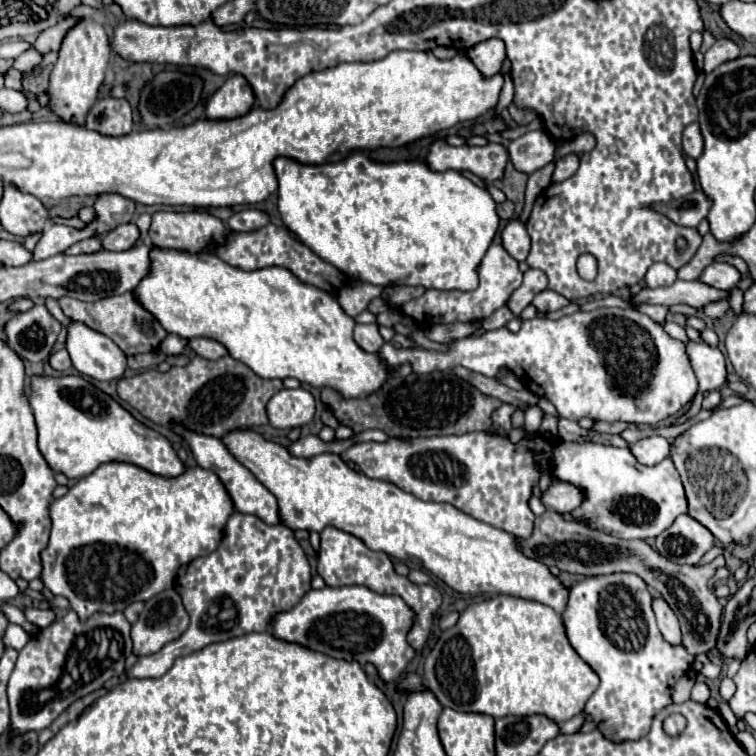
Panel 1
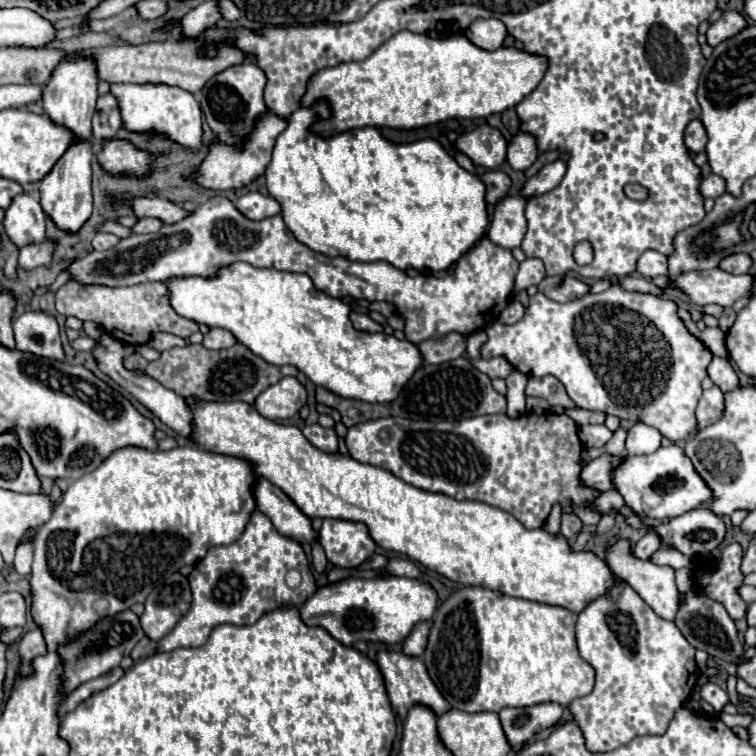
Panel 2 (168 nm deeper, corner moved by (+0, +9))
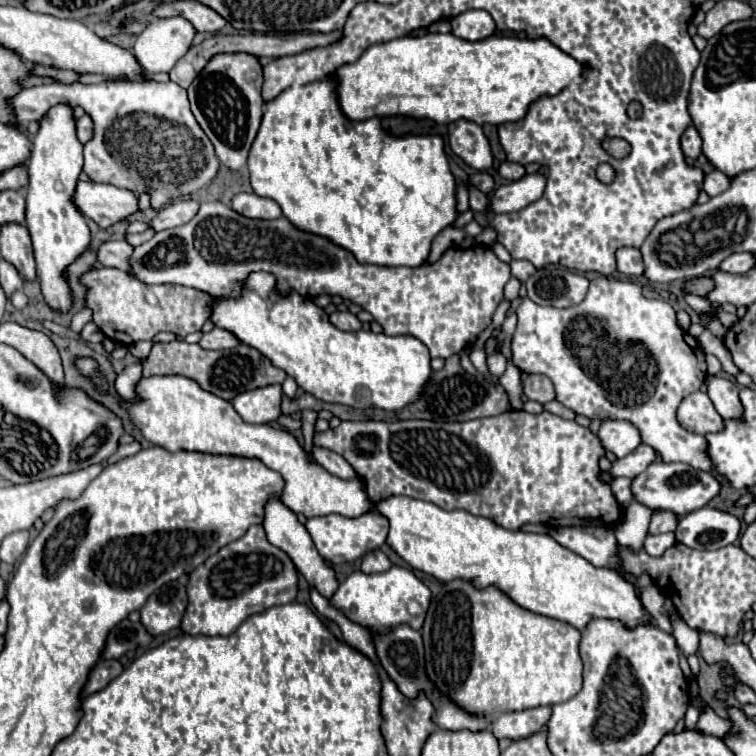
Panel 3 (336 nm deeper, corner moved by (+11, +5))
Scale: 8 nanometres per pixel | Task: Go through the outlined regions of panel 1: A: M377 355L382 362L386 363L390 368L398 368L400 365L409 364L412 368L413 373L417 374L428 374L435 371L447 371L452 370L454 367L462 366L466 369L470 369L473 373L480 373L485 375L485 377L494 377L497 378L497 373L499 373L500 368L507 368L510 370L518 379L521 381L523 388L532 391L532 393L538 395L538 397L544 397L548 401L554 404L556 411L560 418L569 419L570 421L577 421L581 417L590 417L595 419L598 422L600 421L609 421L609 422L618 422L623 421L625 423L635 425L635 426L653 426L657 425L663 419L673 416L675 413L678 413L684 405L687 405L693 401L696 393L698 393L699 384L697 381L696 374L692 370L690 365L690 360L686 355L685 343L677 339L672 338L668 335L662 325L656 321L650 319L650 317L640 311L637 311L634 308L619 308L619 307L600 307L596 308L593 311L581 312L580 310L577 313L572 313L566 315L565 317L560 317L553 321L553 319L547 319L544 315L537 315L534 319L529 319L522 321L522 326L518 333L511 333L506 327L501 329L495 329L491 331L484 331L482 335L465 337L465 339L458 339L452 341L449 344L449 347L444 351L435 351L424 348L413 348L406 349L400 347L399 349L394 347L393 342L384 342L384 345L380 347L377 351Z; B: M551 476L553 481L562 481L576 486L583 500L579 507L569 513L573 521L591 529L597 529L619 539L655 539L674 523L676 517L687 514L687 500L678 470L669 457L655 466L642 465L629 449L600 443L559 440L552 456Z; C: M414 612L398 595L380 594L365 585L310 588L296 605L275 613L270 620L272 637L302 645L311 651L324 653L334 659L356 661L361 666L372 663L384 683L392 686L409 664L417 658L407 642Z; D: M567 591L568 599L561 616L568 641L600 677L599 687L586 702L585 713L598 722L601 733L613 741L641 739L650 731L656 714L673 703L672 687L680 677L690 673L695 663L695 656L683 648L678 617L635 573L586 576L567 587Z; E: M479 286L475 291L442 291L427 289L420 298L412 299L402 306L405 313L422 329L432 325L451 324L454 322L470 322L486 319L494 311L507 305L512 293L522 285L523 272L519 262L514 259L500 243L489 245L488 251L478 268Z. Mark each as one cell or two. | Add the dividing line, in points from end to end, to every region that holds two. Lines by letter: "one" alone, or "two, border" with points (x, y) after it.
A: one
B: one
C: one
D: two, border (654, 595), (651, 607), (657, 629), (667, 642), (682, 646)
E: one

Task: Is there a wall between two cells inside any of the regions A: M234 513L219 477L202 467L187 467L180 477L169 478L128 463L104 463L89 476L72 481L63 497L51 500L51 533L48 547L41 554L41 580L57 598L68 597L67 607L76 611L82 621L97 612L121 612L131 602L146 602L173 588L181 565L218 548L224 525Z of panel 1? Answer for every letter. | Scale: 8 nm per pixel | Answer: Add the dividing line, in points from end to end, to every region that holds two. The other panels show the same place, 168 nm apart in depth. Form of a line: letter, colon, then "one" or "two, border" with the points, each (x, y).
A: one

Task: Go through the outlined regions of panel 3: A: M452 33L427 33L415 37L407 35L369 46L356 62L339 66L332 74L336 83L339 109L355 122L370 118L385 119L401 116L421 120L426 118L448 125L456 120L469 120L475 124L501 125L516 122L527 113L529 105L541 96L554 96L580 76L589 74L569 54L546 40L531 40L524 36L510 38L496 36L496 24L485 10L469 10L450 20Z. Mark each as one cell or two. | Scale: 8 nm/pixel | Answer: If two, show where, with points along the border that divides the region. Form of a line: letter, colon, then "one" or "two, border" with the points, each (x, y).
A: two, border (452, 34), (469, 41), (477, 41), (489, 35), (494, 35)

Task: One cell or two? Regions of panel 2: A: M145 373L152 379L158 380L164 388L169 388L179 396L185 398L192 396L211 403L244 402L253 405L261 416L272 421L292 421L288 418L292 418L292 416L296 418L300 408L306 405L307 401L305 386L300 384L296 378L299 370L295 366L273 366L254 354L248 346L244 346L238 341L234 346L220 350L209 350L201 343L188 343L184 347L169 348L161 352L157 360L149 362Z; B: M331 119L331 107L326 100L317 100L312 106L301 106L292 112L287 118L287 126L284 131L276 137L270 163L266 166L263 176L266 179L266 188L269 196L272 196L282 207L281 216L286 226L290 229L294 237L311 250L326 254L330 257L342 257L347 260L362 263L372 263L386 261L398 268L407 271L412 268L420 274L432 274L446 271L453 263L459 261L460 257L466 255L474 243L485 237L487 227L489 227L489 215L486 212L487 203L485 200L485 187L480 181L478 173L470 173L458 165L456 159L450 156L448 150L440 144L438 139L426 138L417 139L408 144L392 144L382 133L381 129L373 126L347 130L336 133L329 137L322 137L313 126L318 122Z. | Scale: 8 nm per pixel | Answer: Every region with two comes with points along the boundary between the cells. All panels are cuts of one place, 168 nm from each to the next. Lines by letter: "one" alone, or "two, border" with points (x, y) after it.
A: two, border (295, 377), (287, 375), (266, 387), (253, 400), (253, 404)
B: one

